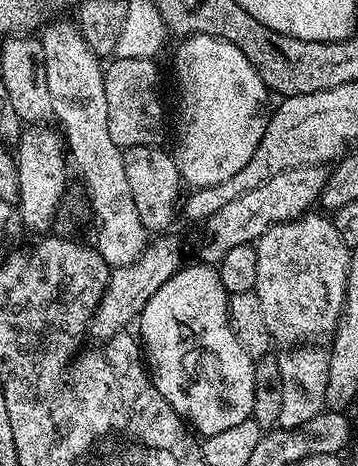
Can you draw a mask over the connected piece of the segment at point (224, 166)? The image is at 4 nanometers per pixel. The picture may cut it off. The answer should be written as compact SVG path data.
M192 34L180 42L175 70L179 73L183 131L173 157L180 179L186 185L188 182L188 187L221 184L249 164L267 127L268 115L259 113L269 99L269 91L241 48L204 34Z

